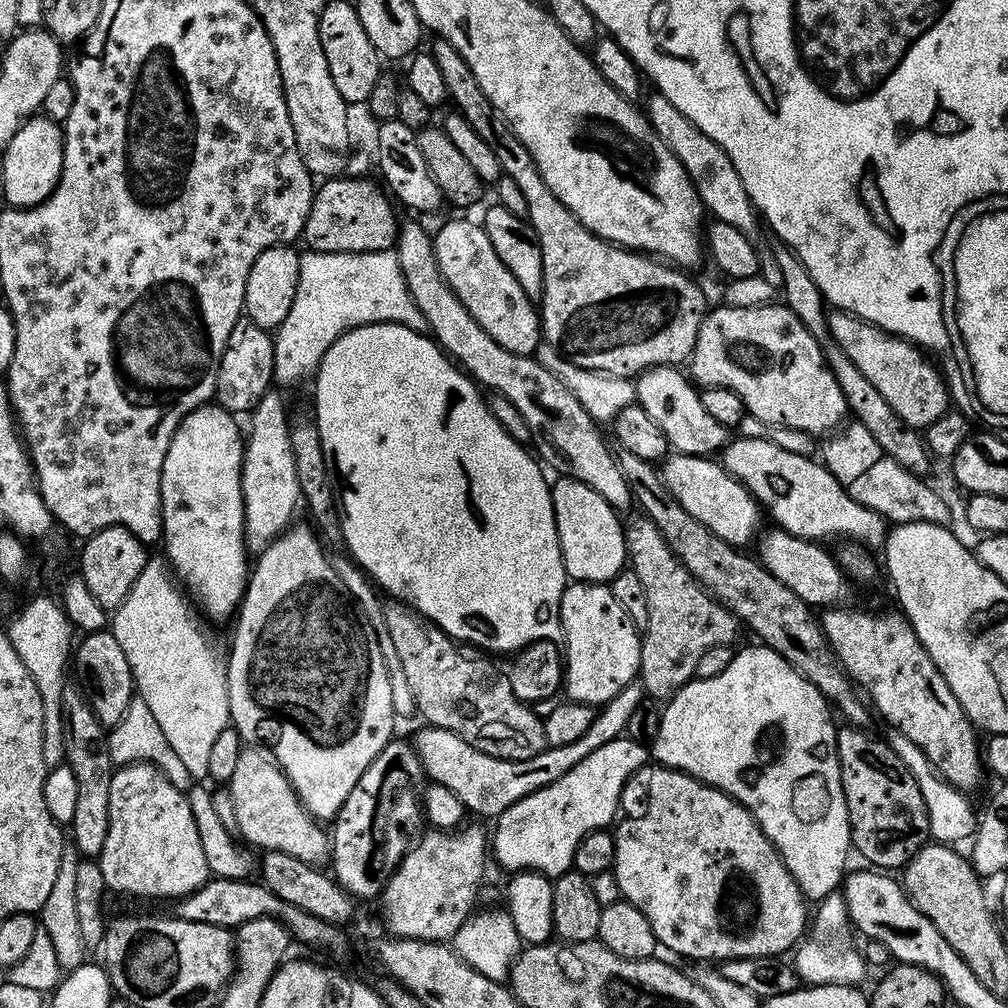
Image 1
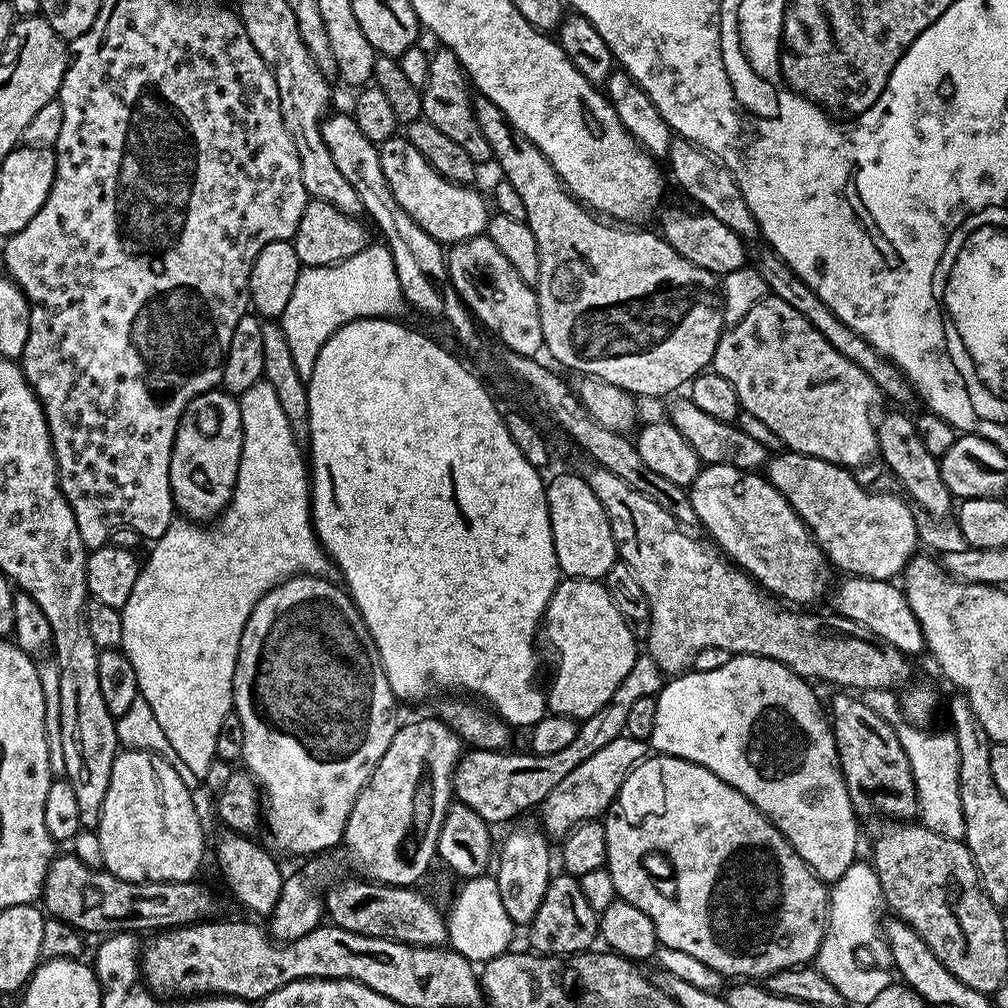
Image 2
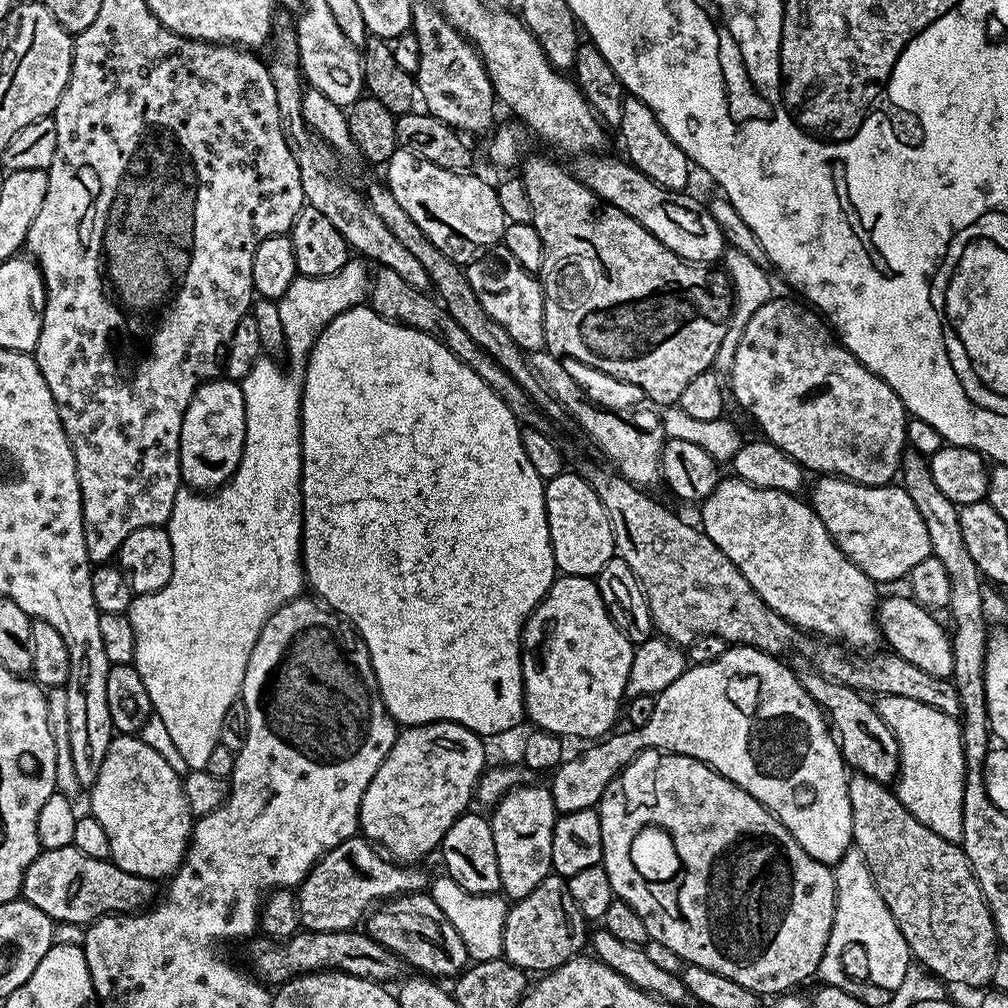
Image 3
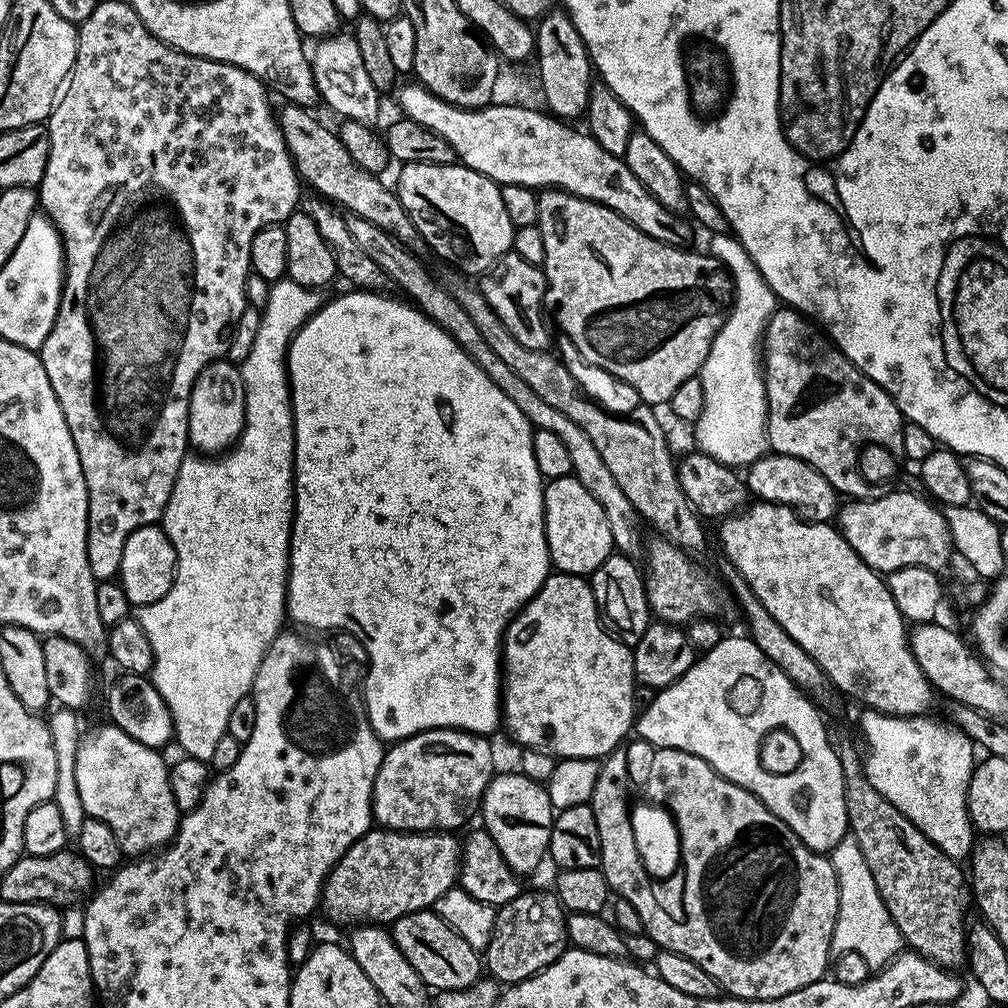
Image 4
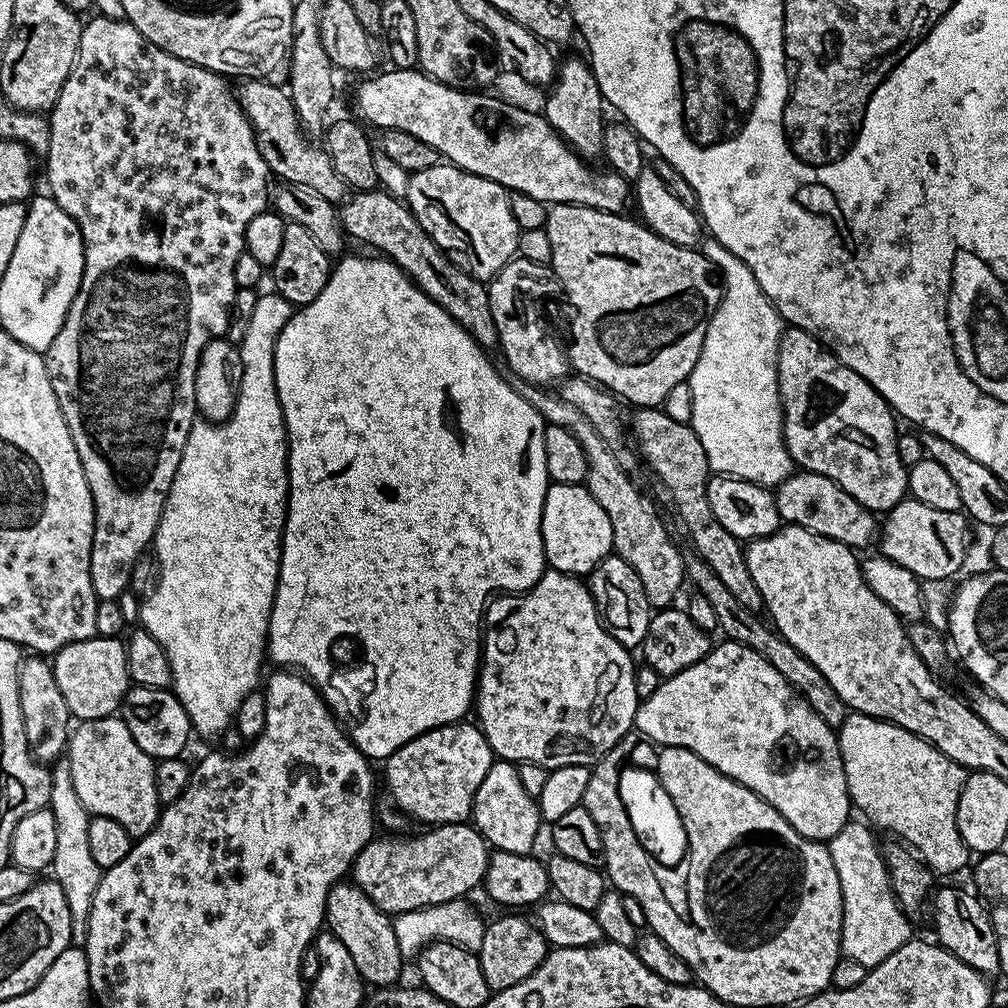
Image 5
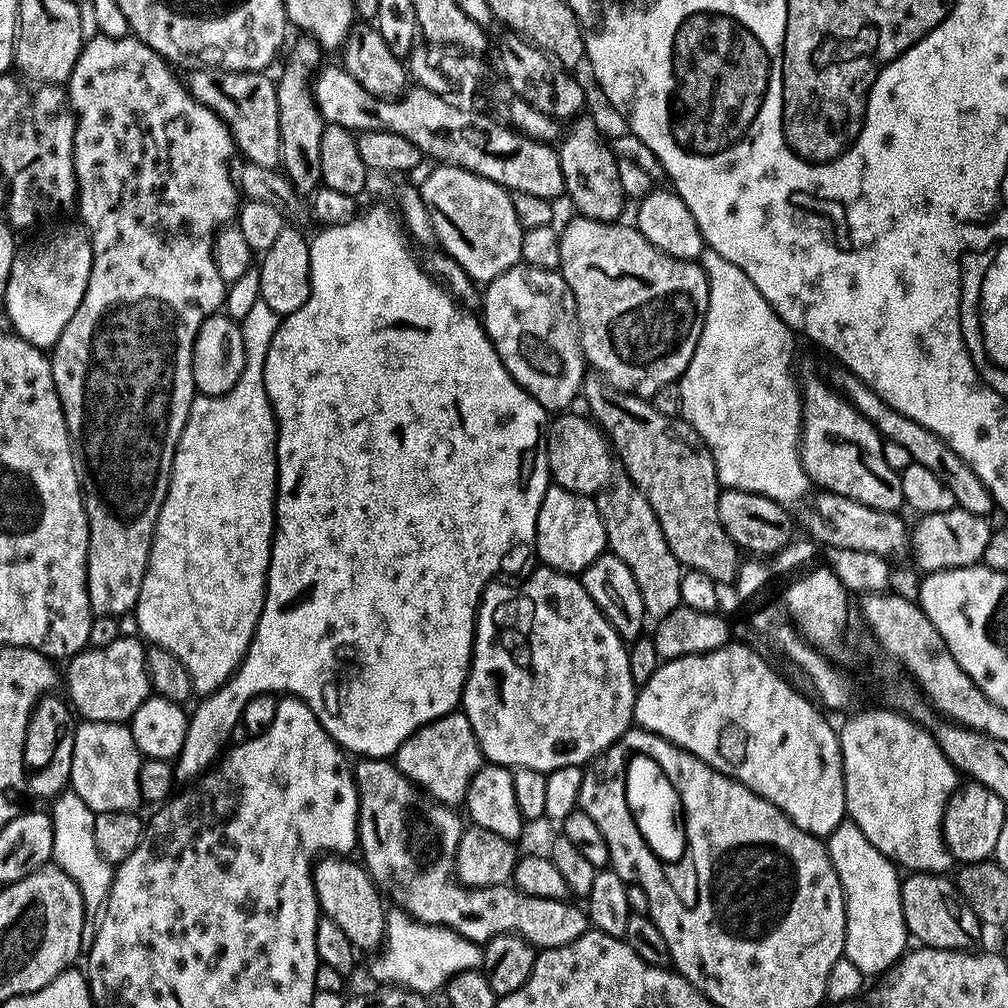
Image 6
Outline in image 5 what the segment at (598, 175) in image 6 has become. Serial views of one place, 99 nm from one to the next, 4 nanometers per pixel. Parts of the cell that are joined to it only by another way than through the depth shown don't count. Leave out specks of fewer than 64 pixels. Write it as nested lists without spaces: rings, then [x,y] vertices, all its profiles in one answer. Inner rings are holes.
[[[583,59],[581,60],[568,60],[565,64],[563,61],[557,67],[556,78],[550,85],[552,93],[544,100],[542,115],[548,120],[548,125],[576,153],[583,156],[585,161],[592,162],[595,161],[595,156],[600,158],[604,154],[602,138],[606,127],[606,119],[604,120],[606,101],[591,67]]]

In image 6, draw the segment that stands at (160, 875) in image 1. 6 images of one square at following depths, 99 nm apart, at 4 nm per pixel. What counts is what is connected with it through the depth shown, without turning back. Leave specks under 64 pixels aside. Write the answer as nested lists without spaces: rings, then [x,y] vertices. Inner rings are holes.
[[[86,720],[76,724],[70,788],[92,812],[136,812],[142,804],[138,790],[141,763],[140,751],[127,723]]]

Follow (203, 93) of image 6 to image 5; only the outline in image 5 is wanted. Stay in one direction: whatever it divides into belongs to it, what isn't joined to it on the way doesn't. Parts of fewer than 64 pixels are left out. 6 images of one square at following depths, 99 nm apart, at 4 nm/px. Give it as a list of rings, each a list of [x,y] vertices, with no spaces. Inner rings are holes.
[[[248,78],[238,88],[240,108],[246,114],[250,126],[256,135],[258,150],[266,162],[269,173],[286,184],[297,184],[309,188],[333,202],[345,199],[346,185],[344,180],[334,170],[334,162],[327,148],[319,143],[311,144],[307,140],[305,129],[301,127],[298,114],[294,110],[292,97],[283,87],[280,88],[268,78]]]

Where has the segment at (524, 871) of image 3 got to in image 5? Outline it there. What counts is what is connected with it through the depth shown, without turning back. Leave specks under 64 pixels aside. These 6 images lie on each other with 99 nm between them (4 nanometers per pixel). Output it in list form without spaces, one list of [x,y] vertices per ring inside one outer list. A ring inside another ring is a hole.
[[[497,759],[482,778],[482,786],[474,794],[471,823],[483,834],[493,849],[510,854],[529,855],[540,832],[540,806],[537,797],[526,794],[522,787],[520,769],[515,763]]]

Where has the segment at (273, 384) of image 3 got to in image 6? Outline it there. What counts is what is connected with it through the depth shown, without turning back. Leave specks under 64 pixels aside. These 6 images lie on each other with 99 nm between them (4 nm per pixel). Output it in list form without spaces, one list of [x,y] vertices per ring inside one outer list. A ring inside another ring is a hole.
[[[258,299],[254,302],[246,321],[246,359],[239,382],[224,396],[197,395],[193,399],[192,409],[188,411],[188,421],[176,447],[176,457],[172,463],[172,480],[168,484],[168,493],[162,502],[158,525],[158,547],[150,561],[150,567],[142,578],[142,590],[138,594],[138,602],[134,609],[140,627],[139,635],[149,645],[157,644],[170,650],[170,654],[174,654],[174,658],[178,658],[178,662],[186,666],[190,674],[192,691],[201,697],[218,691],[236,673],[254,638],[254,630],[258,626],[258,618],[262,614],[264,605],[268,563],[272,561],[272,533],[276,526],[276,415],[272,412],[272,403],[268,400],[264,385],[264,359],[268,353],[272,335],[280,329],[280,322],[281,317],[277,316],[274,310],[270,310],[270,306],[266,306],[264,300]]]

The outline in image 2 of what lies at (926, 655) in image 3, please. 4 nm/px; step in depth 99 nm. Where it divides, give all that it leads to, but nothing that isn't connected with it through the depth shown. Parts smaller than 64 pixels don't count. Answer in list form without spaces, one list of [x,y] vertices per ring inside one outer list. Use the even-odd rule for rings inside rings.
[[[861,576],[843,577],[844,581],[836,588],[836,597],[832,604],[835,615],[845,616],[870,630],[884,643],[894,646],[909,658],[915,658],[925,651],[924,635],[918,618],[914,618],[914,610],[910,610],[910,602],[904,597],[903,587],[897,586],[892,580],[871,580]]]

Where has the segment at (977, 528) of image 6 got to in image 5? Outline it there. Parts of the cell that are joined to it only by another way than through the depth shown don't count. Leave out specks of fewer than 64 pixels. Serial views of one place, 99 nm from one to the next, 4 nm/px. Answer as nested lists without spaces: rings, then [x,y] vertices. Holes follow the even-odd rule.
[[[905,498],[886,513],[879,525],[879,555],[890,558],[898,566],[906,566],[906,570],[920,577],[921,581],[948,580],[964,564],[967,523],[969,521],[960,512],[934,510],[934,506]]]

